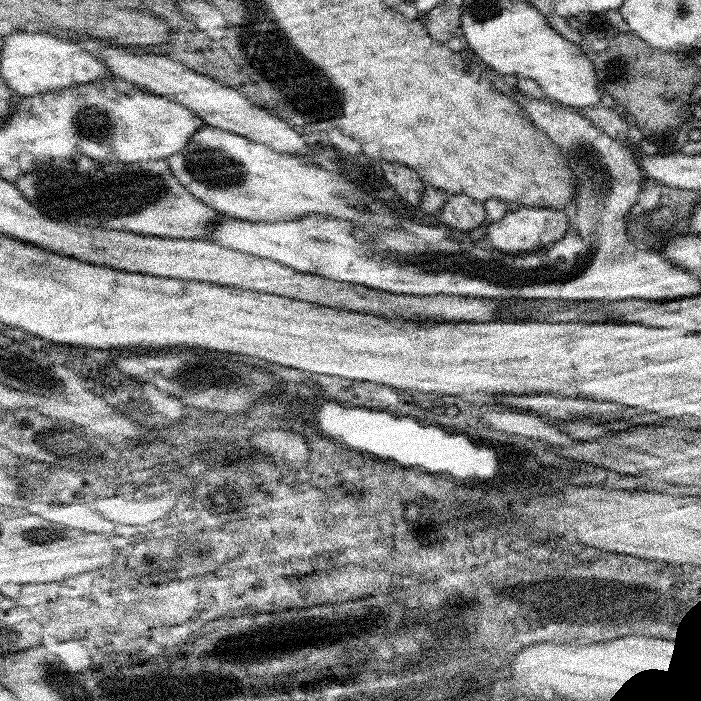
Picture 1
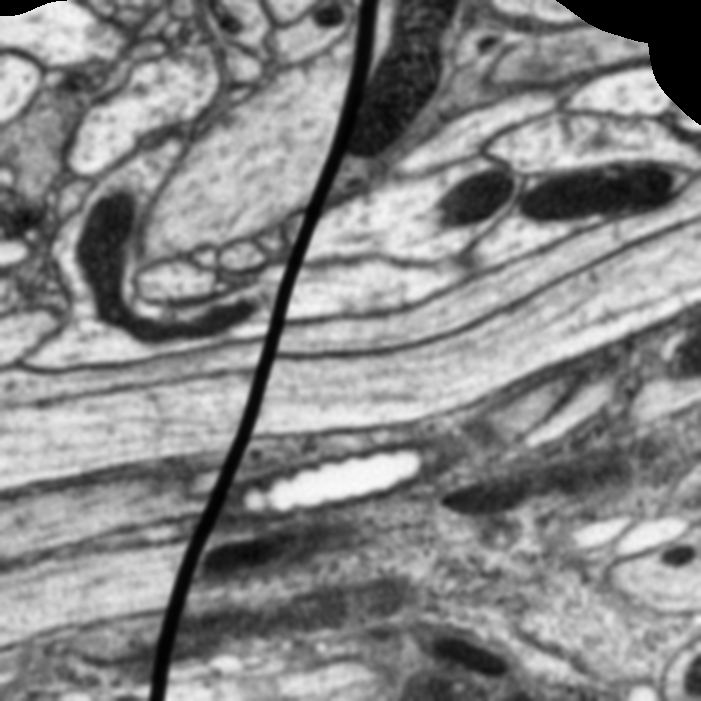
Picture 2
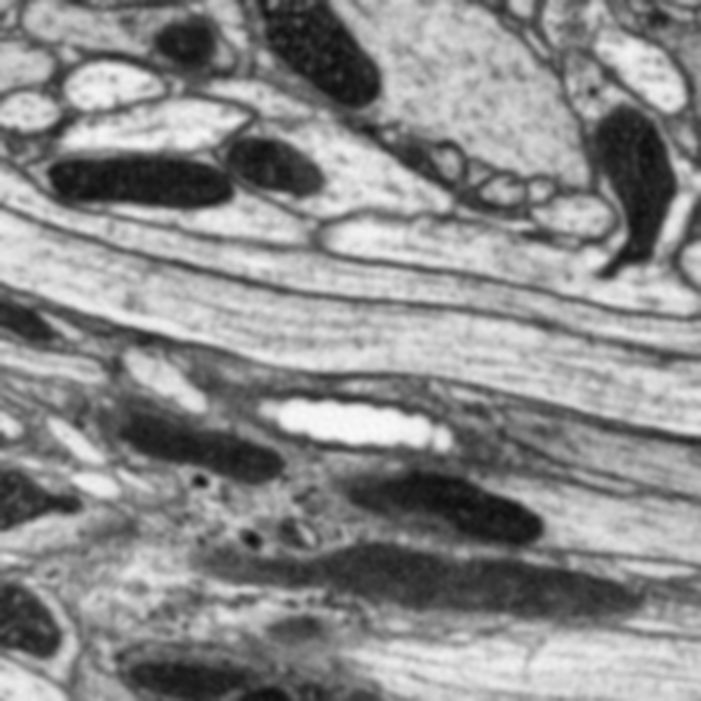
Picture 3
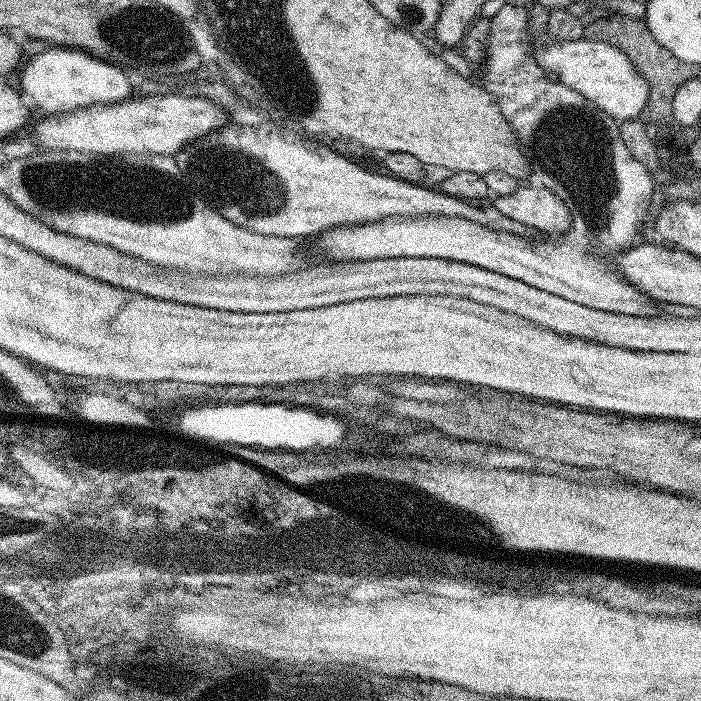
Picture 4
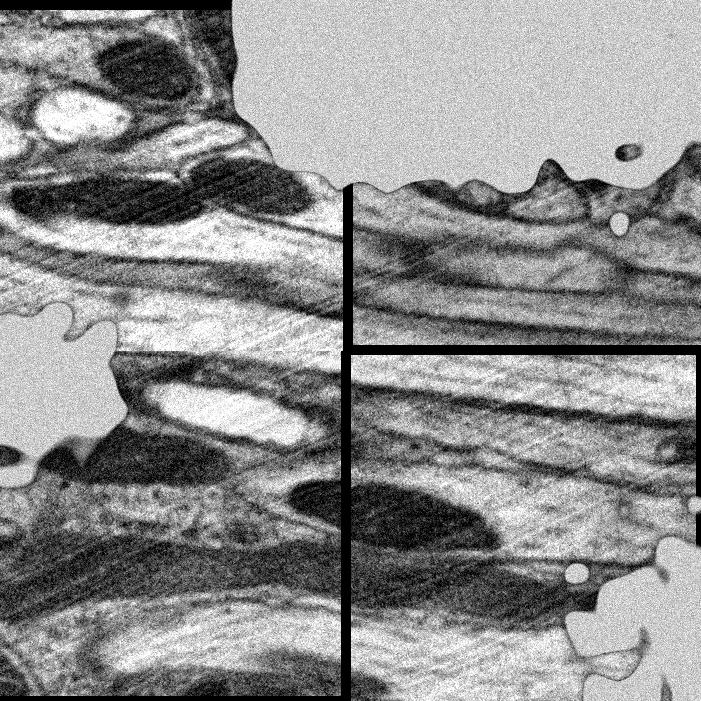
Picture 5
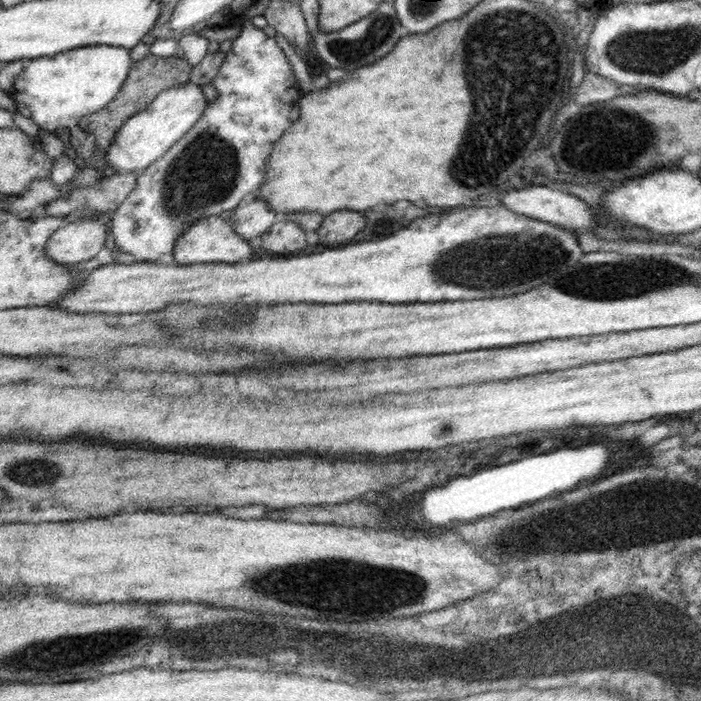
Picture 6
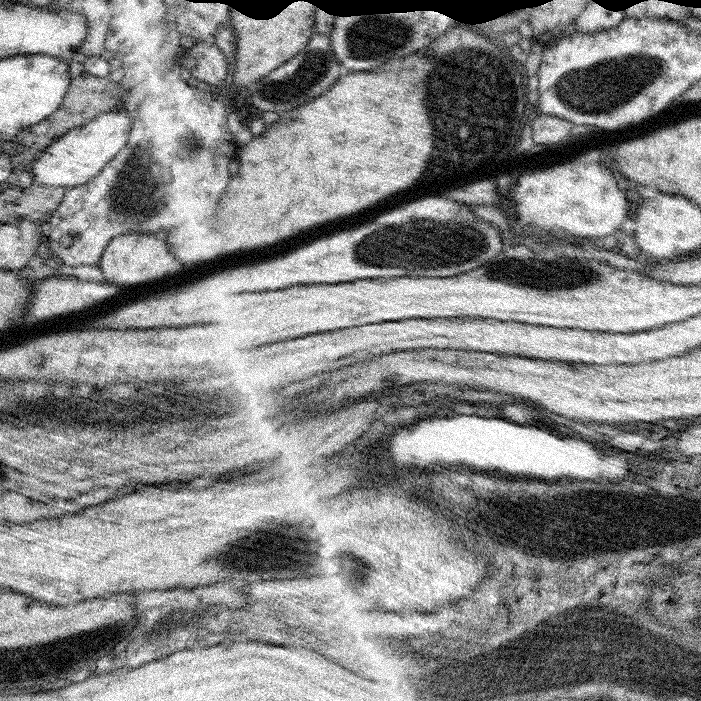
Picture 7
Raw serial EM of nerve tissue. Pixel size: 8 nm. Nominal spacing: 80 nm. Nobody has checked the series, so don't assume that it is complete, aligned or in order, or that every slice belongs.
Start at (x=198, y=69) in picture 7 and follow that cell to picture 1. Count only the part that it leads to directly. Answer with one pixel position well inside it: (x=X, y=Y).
(x=441, y=24)

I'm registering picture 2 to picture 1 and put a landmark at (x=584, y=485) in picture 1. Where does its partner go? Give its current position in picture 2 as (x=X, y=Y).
(x=163, y=544)

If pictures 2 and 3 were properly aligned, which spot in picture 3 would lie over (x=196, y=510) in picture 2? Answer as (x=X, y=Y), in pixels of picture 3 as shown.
(x=576, y=462)

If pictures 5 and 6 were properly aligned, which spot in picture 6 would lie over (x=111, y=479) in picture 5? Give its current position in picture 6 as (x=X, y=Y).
(x=600, y=548)

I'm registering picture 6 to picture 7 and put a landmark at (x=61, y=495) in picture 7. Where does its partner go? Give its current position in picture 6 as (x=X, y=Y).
(x=112, y=500)

